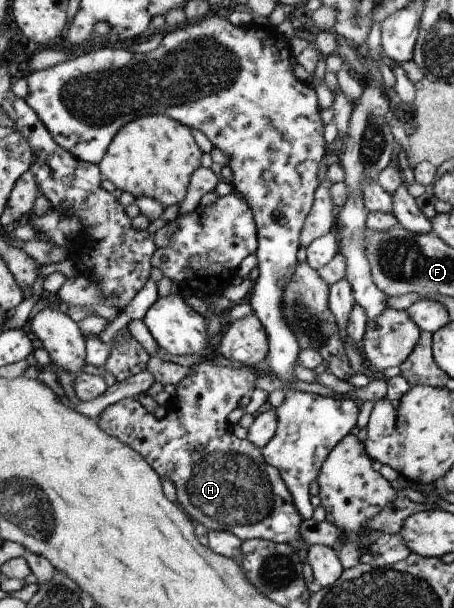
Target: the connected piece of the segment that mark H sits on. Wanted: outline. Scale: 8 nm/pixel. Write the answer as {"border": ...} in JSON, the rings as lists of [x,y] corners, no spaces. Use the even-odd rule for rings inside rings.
{"border":[[[204,361],[192,366],[192,373],[177,386],[175,396],[170,397],[166,404],[166,415],[158,419],[148,413],[137,398],[127,398],[110,405],[100,415],[100,427],[112,435],[132,445],[140,455],[146,458],[148,464],[159,474],[160,478],[169,479],[177,491],[177,503],[195,523],[200,523],[208,530],[228,531],[242,540],[263,538],[275,543],[295,543],[296,551],[307,560],[310,545],[300,535],[300,525],[304,523],[295,498],[284,482],[280,471],[268,465],[263,451],[253,445],[248,439],[238,439],[232,431],[229,422],[230,415],[238,408],[242,397],[251,396],[256,379],[262,378],[256,371],[239,364],[229,366],[213,365]]]}

